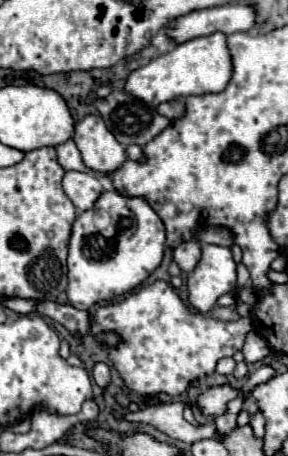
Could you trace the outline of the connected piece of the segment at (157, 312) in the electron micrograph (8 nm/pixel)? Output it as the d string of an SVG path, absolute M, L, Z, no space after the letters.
M154 281L136 293L128 295L124 301L110 303L96 307L92 311L92 325L90 333L98 337L100 333L116 333L120 337L118 345L104 345L108 349L108 357L112 365L116 367L118 375L122 377L124 385L140 395L152 395L152 393L166 393L170 397L176 397L192 387L196 379L202 379L210 375L216 369L218 359L232 357L234 351L242 349L246 335L254 329L250 317L240 317L236 321L218 321L210 315L198 313L184 305L184 301L178 297L174 287L166 281Z

